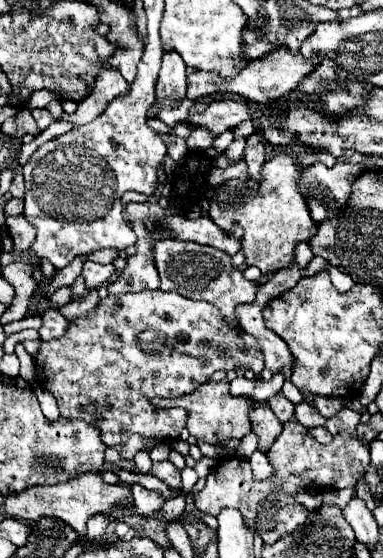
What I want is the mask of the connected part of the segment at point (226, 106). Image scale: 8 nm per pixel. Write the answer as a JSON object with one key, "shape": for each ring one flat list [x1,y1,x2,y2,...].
{"shape":[[224,98,218,102,212,102,208,110,202,116,194,116,190,122,194,126,208,128,214,136,222,134,228,128,238,126,244,120,250,120,250,108,246,102,238,102,232,98]]}

